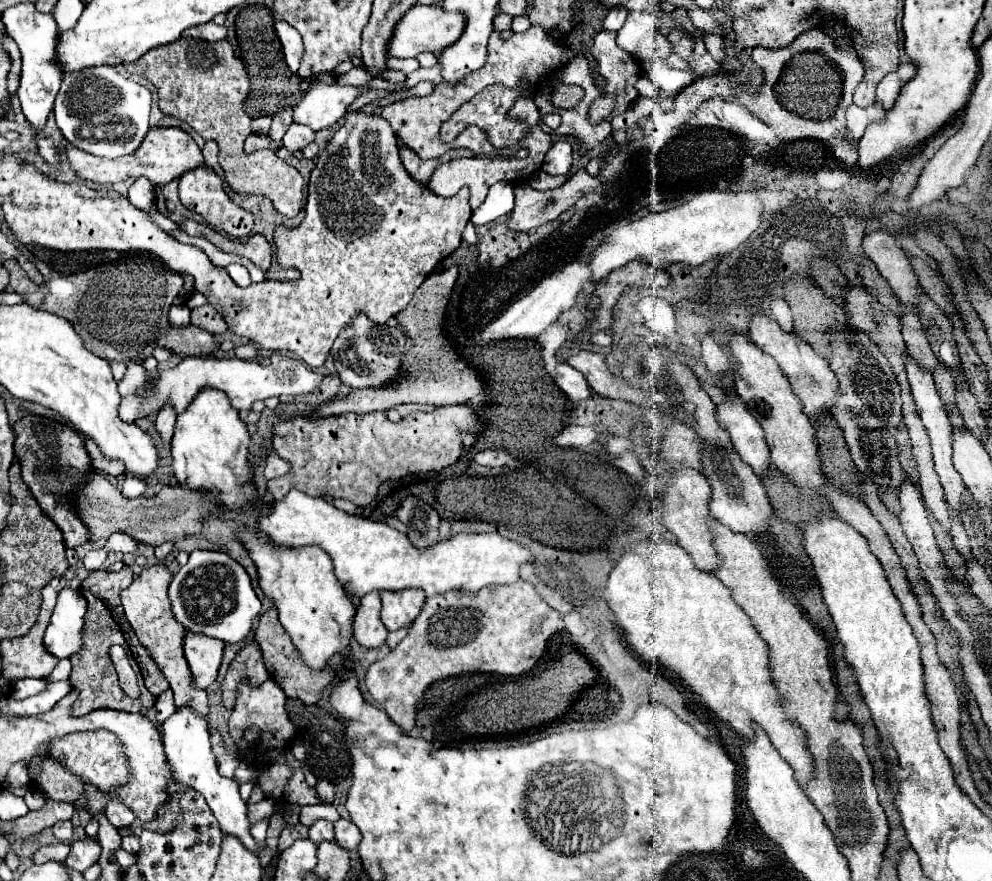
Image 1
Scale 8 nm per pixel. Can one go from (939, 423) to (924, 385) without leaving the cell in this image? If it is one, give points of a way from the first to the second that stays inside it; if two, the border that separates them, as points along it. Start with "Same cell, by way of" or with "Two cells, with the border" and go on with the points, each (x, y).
Same cell, by way of (929, 404)

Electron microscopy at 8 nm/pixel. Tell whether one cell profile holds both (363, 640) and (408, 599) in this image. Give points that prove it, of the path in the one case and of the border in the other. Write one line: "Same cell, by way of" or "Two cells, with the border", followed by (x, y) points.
Two cells, with the border (381, 591), (382, 609), (380, 618), (382, 624), (384, 624), (384, 626), (389, 631)

